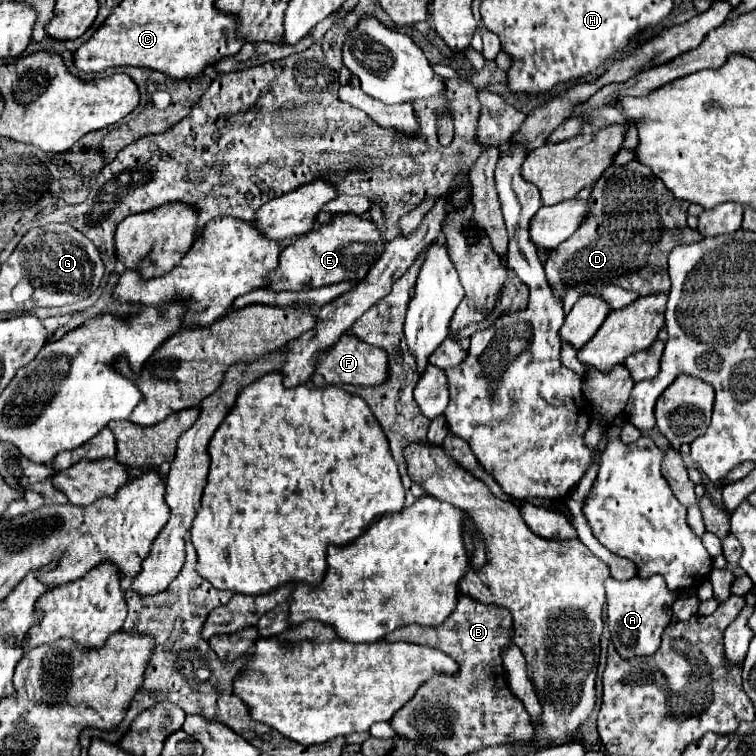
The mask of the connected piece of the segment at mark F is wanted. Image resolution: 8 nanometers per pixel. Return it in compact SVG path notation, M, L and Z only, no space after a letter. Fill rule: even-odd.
M347 332L331 350L317 356L317 368L311 376L313 384L319 388L325 386L341 386L341 384L353 384L353 386L379 386L389 378L389 364L387 354L383 348L375 348L371 344L365 344L357 340L351 332Z

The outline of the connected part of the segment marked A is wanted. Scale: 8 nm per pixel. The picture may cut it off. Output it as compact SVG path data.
M651 576L649 580L631 578L627 582L619 582L613 578L605 580L607 590L607 616L609 616L609 630L611 642L617 654L623 660L633 656L651 656L661 646L661 634L665 626L671 622L673 616L673 602L681 598L679 592L669 592L665 588L665 580L661 576Z

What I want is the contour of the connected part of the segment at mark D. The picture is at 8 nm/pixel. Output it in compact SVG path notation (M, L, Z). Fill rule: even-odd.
M631 160L623 166L609 166L591 192L591 212L589 220L577 228L577 232L553 248L545 262L545 274L549 286L557 294L565 294L569 286L581 286L587 290L597 284L617 284L625 290L633 290L639 296L667 292L669 290L669 274L667 274L667 256L677 244L693 244L701 240L699 232L689 230L687 226L687 202L673 198L673 194L657 180L645 166Z

